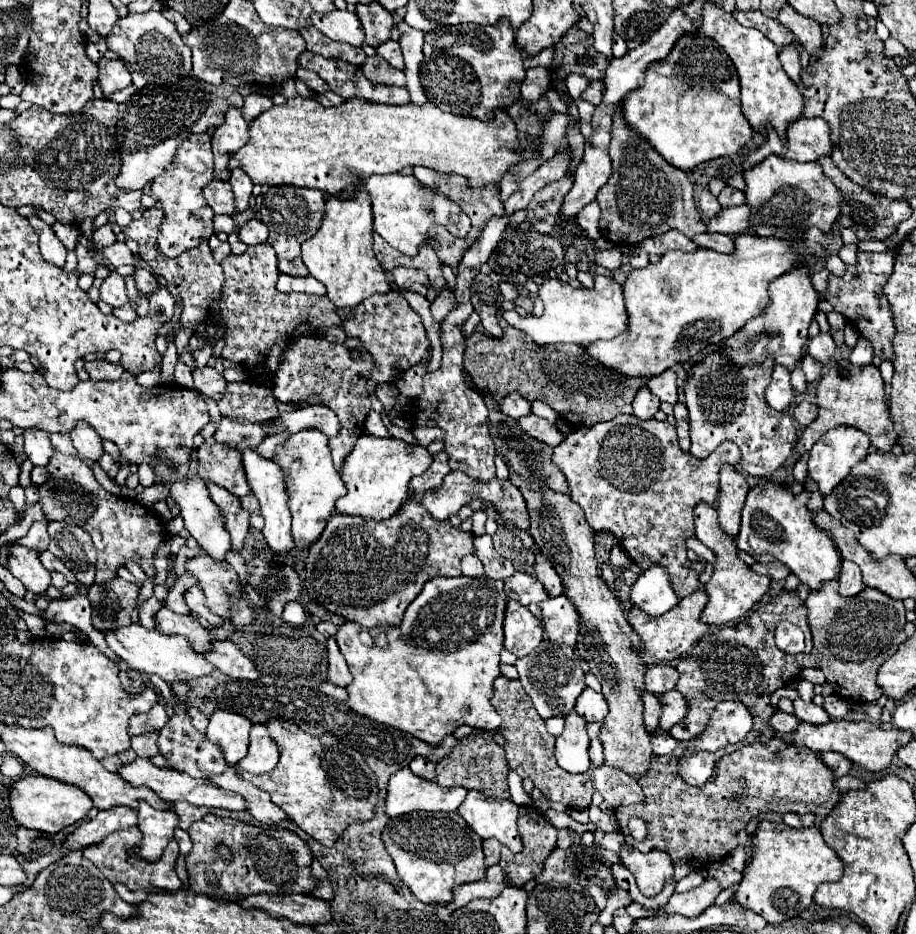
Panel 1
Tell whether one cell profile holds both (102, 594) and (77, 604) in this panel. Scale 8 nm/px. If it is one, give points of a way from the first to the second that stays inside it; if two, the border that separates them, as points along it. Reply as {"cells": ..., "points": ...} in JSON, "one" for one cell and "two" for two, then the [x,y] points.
{"cells":"two","points":[[87,595],[87,598],[89,599],[89,602],[92,606],[92,627],[94,627],[96,631],[103,632],[103,634],[105,634]]}

